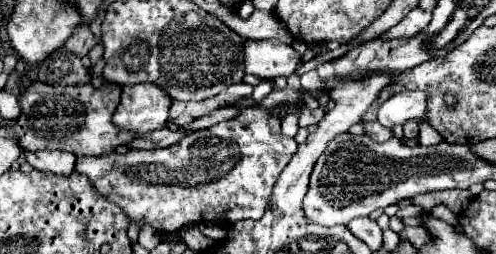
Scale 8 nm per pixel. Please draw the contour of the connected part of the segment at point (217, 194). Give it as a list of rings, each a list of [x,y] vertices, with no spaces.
[[[262,82],[255,86],[251,97],[256,105],[250,105],[250,107],[242,109],[242,113],[240,113],[238,117],[230,119],[230,121],[224,121],[224,123],[214,125],[212,131],[208,131],[208,129],[196,131],[196,133],[184,137],[182,141],[178,141],[176,145],[170,145],[170,147],[164,147],[164,149],[140,149],[140,151],[128,149],[126,153],[118,153],[118,151],[116,151],[116,153],[108,153],[108,155],[102,155],[102,157],[80,157],[80,159],[76,159],[76,169],[74,169],[74,171],[80,173],[80,175],[84,175],[84,177],[88,177],[90,183],[92,183],[92,187],[94,187],[100,195],[104,195],[108,201],[116,203],[116,205],[126,213],[126,217],[128,217],[130,223],[138,225],[140,229],[142,229],[144,225],[150,225],[150,227],[158,229],[158,233],[162,233],[162,235],[172,235],[172,233],[178,233],[182,227],[198,225],[198,223],[206,223],[206,221],[208,221],[208,223],[226,221],[226,223],[234,225],[234,223],[238,223],[238,221],[242,221],[242,219],[260,219],[262,213],[266,211],[266,205],[268,205],[268,201],[270,201],[272,187],[274,187],[278,175],[280,175],[282,169],[288,165],[288,161],[292,159],[292,155],[296,153],[296,147],[298,147],[298,143],[296,143],[294,139],[286,137],[286,135],[280,131],[280,119],[268,117],[268,113],[259,105],[260,101],[268,96],[271,91],[272,87],[269,82]]]

